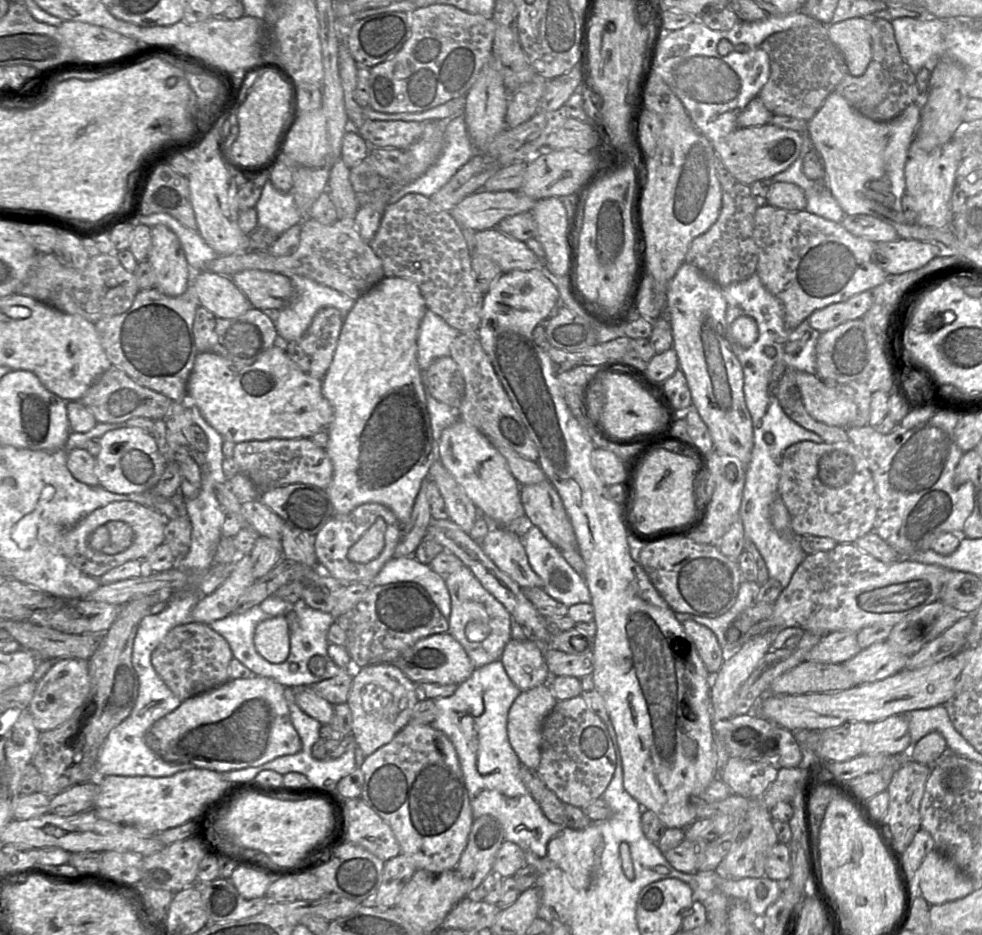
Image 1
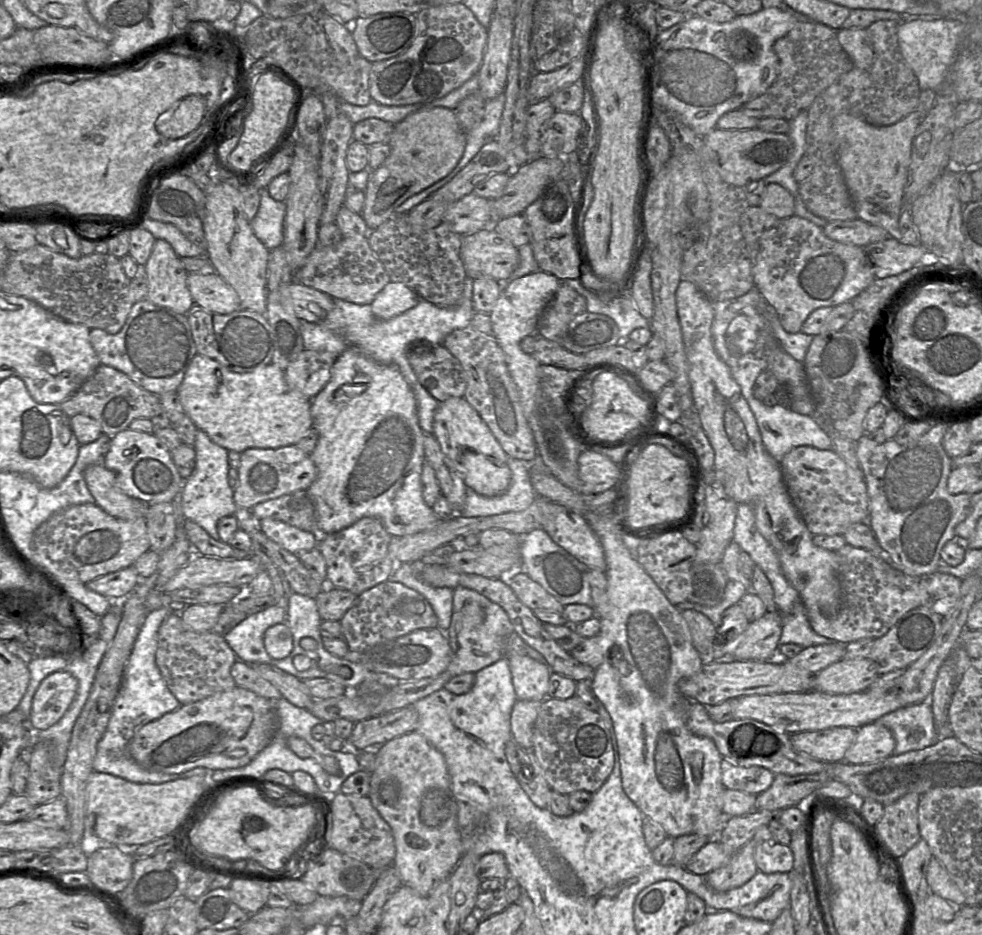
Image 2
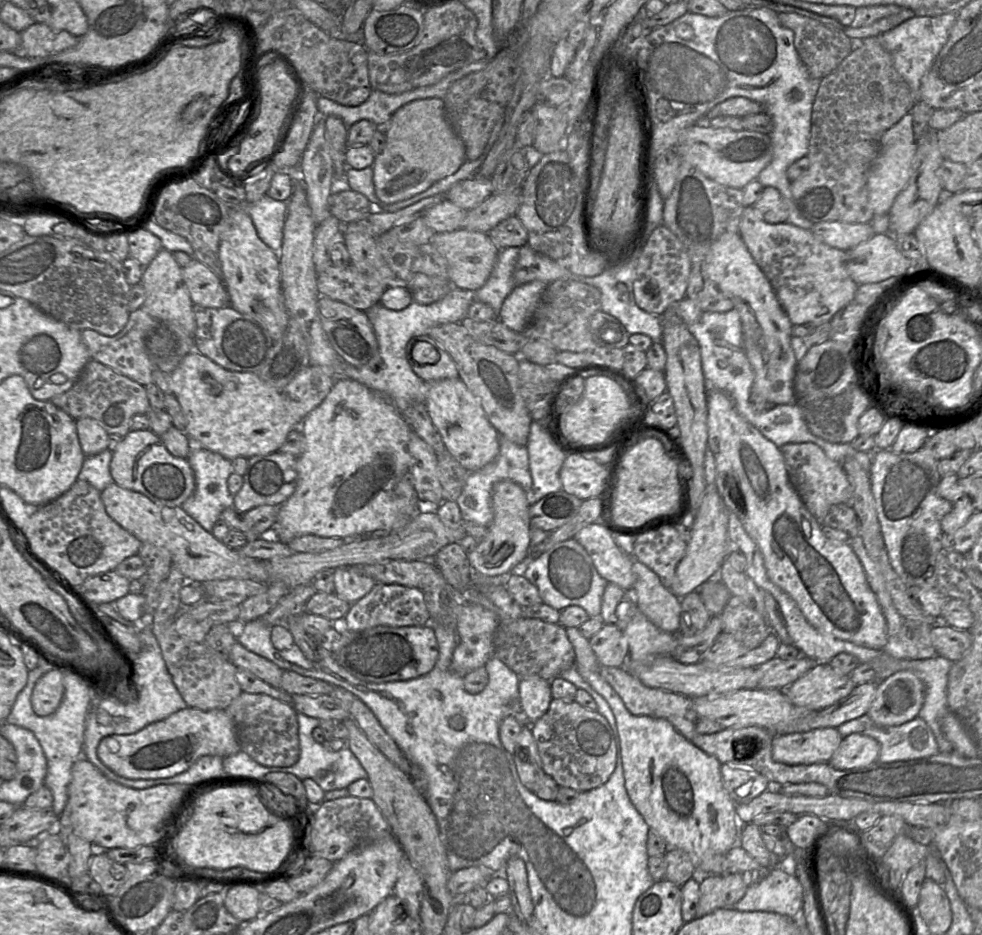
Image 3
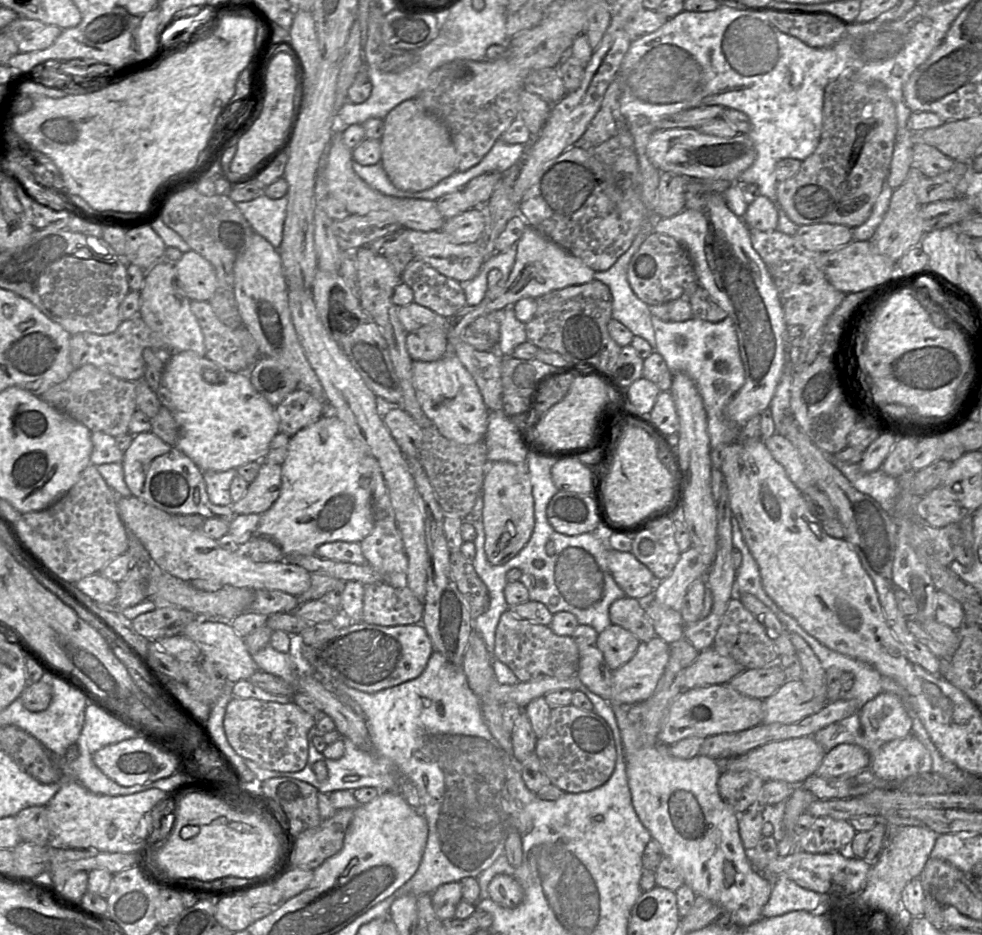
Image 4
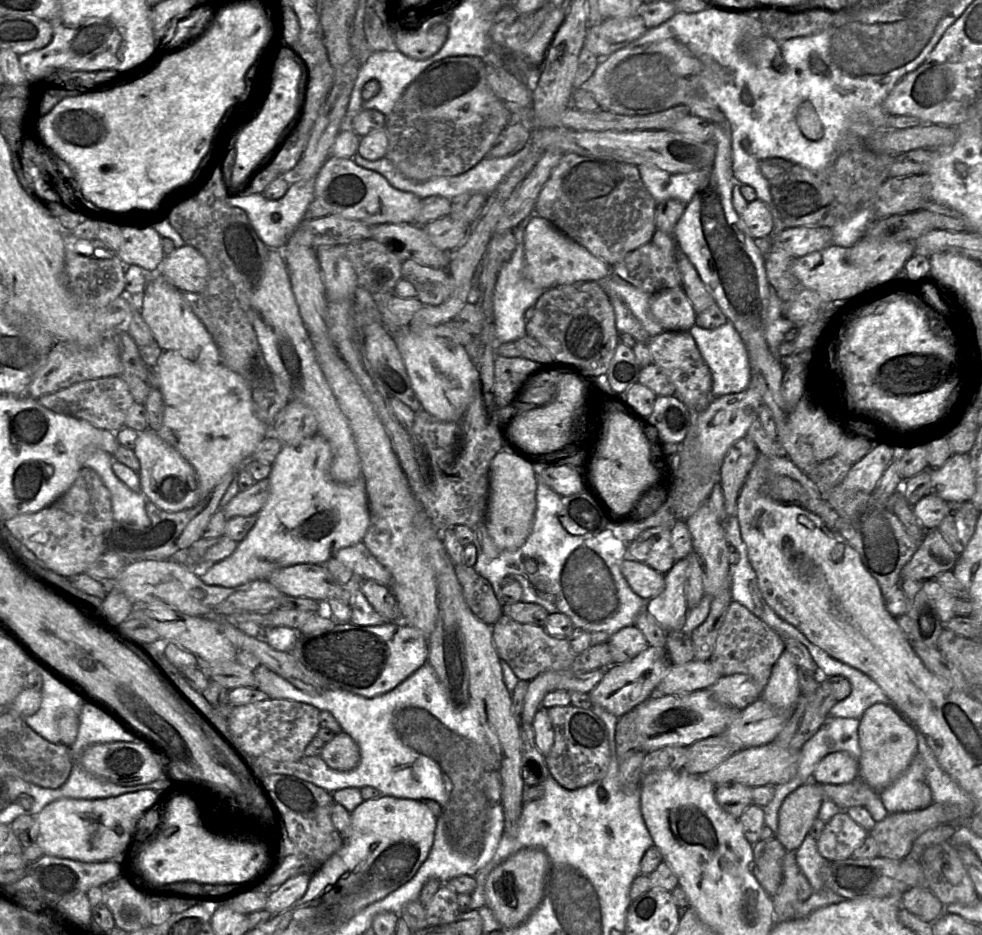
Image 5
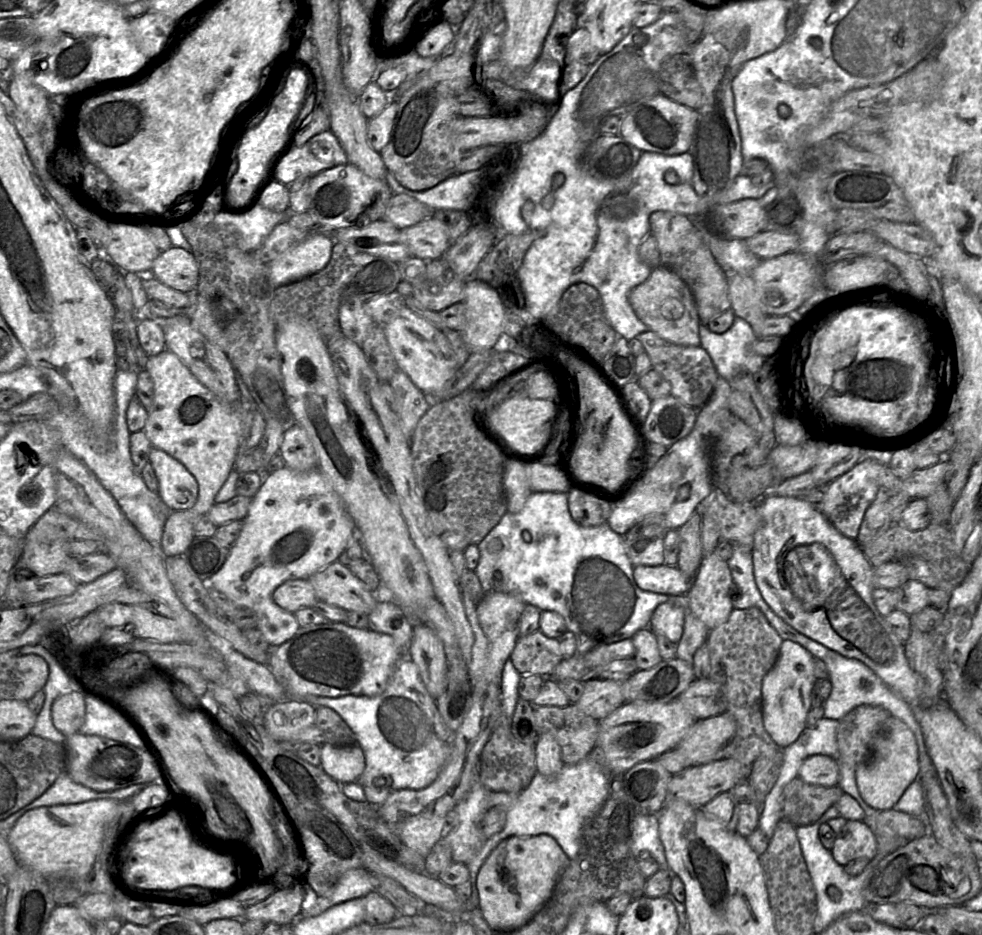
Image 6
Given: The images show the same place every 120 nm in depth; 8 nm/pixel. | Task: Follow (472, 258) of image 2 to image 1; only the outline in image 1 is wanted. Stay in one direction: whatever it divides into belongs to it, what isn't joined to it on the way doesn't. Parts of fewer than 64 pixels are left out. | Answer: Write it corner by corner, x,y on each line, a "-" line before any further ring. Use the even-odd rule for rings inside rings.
498,228
476,232
475,254
492,259
499,265
502,273
547,269
545,262
525,242
502,233

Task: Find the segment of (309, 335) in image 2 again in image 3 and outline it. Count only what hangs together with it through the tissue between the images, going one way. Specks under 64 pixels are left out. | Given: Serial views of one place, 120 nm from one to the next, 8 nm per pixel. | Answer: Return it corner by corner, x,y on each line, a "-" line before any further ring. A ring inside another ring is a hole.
453,287
449,293
436,302
420,304
413,301
400,311
387,309
380,303
371,306
365,313
377,339
381,358
380,367
354,366
339,359
337,373
340,377
356,380
385,395
405,417
409,406
414,403
425,403
428,392
428,384
414,373
408,362
408,342
416,336
428,335
429,331
437,325
462,322
467,317
469,307
473,302
473,292

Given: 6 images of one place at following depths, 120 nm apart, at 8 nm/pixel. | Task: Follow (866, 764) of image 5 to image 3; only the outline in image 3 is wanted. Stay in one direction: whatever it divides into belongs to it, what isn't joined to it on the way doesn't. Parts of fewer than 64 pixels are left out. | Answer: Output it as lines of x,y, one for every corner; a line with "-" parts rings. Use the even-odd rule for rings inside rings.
898,671
879,681
867,714
879,726
899,726
918,716
925,693
918,676
911,671

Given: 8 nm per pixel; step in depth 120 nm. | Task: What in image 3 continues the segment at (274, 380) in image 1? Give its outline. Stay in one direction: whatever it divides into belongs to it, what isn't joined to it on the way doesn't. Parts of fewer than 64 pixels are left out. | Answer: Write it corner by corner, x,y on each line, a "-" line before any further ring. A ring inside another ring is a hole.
197,350
187,354
170,374
172,394
187,419
185,433
202,447
228,460
267,455
279,451
289,431
299,424
288,412
282,391
265,383
256,373
228,371

